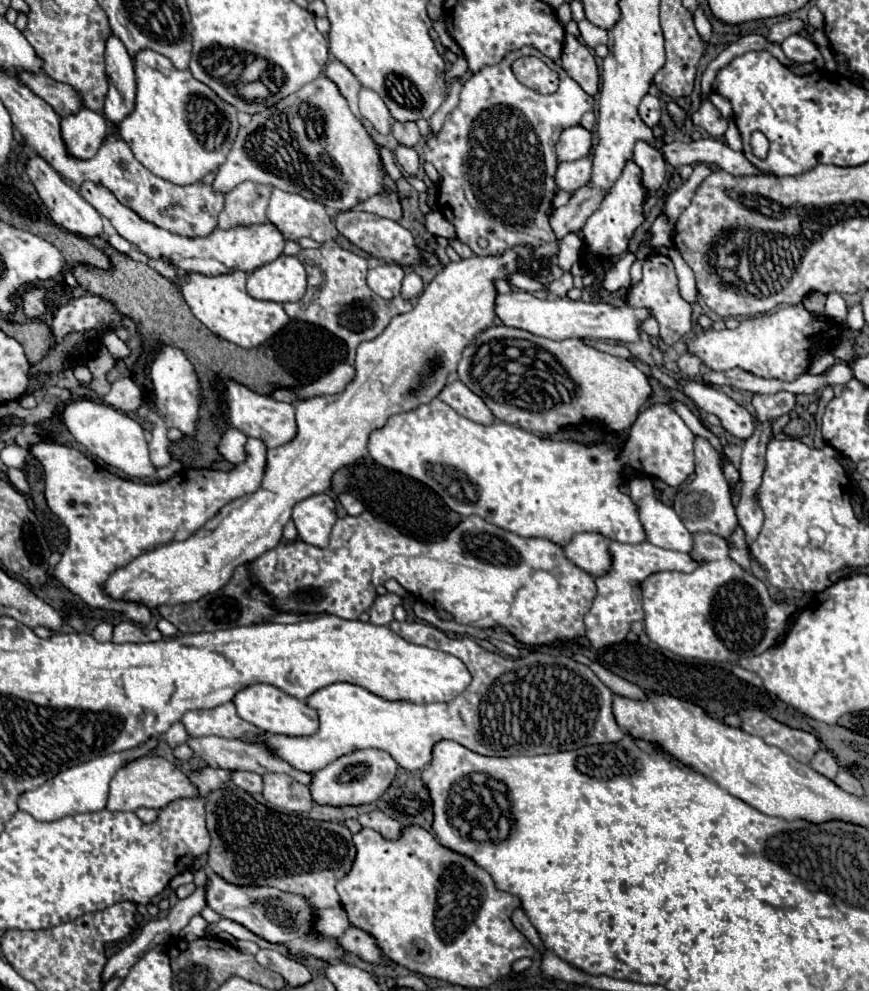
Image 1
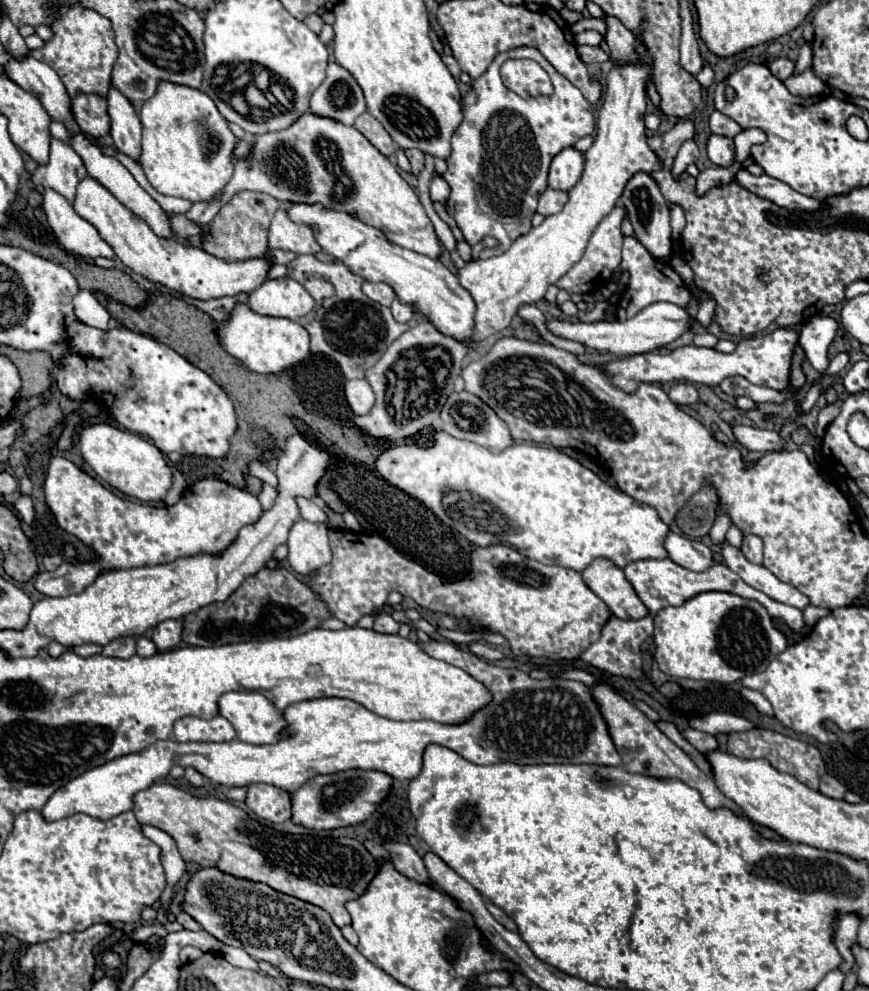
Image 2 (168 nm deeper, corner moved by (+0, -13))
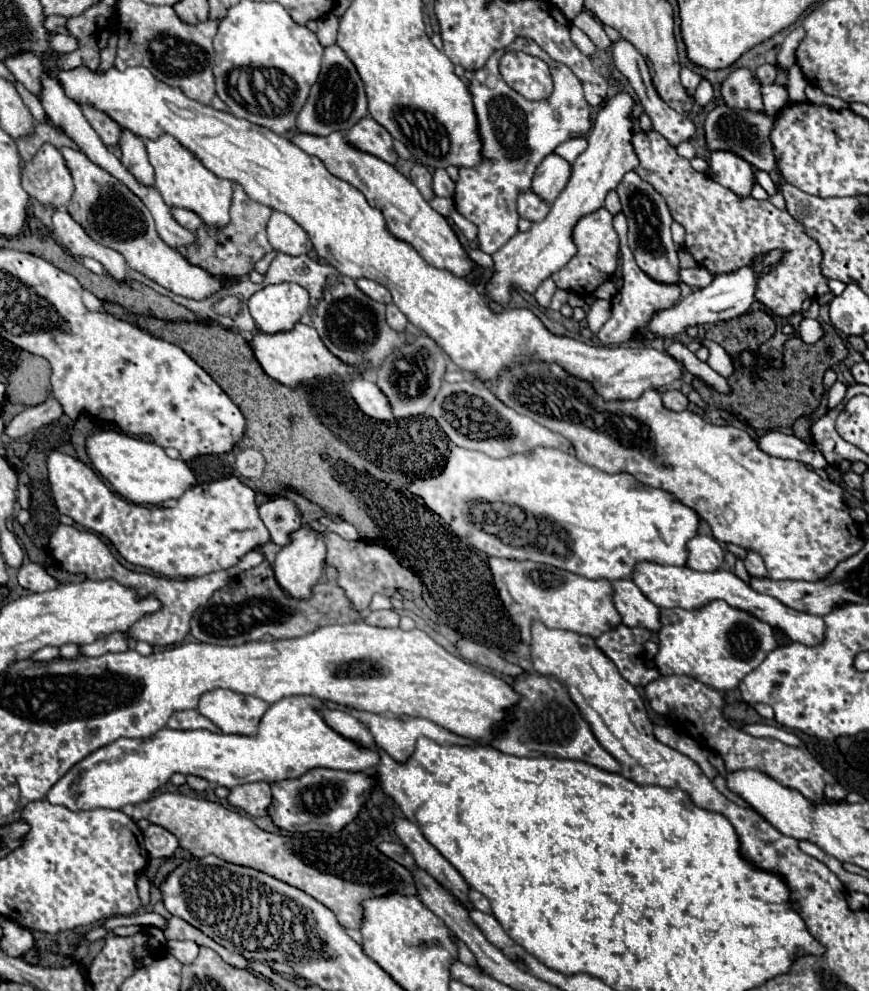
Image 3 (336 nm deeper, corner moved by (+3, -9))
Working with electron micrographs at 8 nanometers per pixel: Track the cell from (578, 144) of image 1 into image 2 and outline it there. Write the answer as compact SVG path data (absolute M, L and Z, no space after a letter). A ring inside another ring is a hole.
M567 147L561 153L555 155L551 169L549 169L549 187L551 189L563 189L569 191L583 173L585 157L575 147Z

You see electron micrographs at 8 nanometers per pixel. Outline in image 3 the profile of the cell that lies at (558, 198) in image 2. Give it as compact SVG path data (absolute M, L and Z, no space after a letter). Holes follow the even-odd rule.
M532 191L518 195L516 205L518 205L518 215L532 223L542 221L542 217L546 217L546 213L550 211L550 207L544 201L540 201Z

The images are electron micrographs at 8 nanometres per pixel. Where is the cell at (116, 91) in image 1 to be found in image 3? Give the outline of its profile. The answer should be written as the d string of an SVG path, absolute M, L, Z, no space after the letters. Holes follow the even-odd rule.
M122 131L120 151L122 151L122 165L134 175L134 179L142 185L152 187L154 185L154 167L148 161L142 139L130 131Z

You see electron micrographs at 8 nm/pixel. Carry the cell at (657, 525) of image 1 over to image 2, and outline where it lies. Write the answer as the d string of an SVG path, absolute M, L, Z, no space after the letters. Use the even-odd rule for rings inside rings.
M669 531L663 545L667 549L669 559L689 571L705 571L715 563L711 557L711 549L699 539L687 539Z

